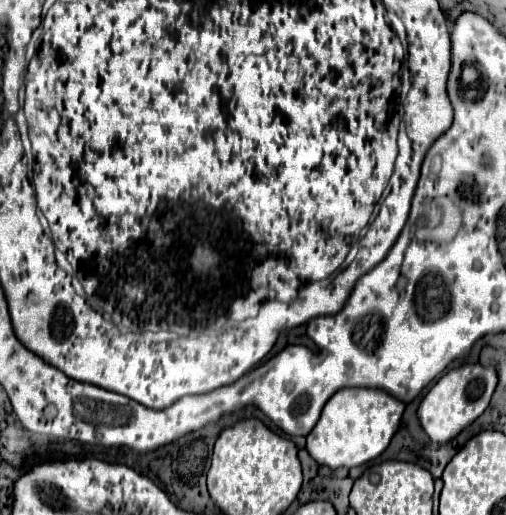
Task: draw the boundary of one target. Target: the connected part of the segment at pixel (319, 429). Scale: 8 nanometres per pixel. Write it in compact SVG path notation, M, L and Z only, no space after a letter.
M341 390L325 404L313 434L307 436L307 452L317 464L329 468L353 468L377 458L391 442L399 428L405 404L383 390Z

